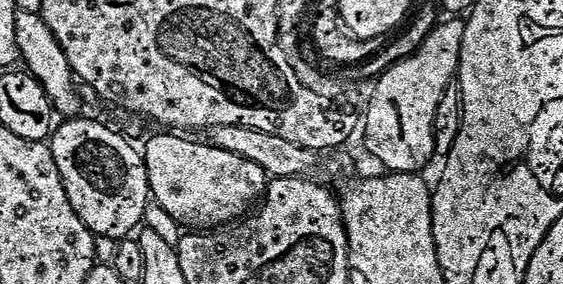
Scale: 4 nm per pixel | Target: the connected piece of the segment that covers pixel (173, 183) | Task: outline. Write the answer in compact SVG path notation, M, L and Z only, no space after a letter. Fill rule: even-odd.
M172 131L161 134L150 138L148 146L142 149L150 197L155 204L156 201L160 204L166 216L185 225L185 230L211 231L227 227L241 220L263 198L270 178L258 163L250 163L250 159L242 159L242 155L222 151L203 140L187 141L184 138L187 136Z

